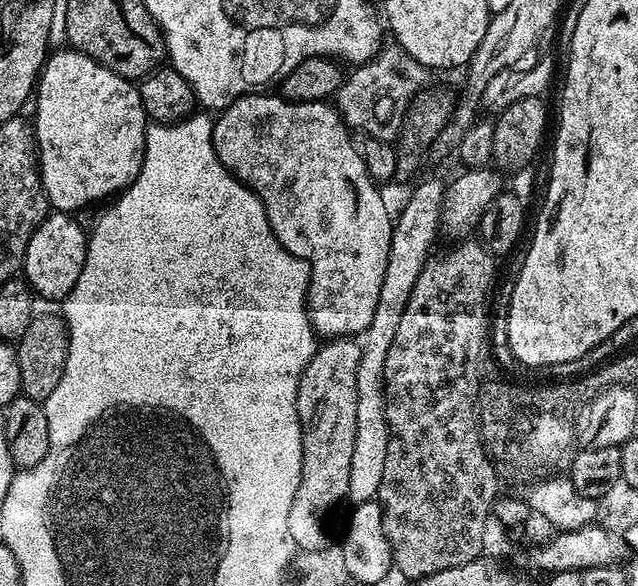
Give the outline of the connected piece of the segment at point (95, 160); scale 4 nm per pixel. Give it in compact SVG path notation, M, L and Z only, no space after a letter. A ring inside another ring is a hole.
M62 48L47 57L36 83L33 106L32 125L38 144L42 187L55 211L73 212L81 206L98 204L101 198L117 195L136 180L144 164L148 119L138 86L131 79L121 78L96 59L73 48Z

